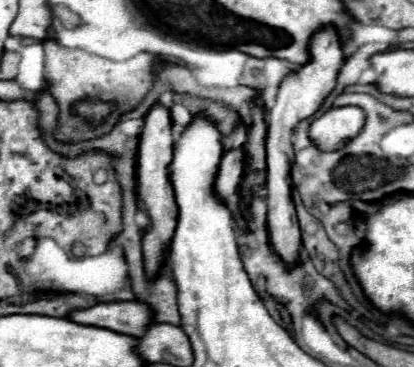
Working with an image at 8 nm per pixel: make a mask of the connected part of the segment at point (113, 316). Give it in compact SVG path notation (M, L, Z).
M101 302L89 310L77 310L69 314L69 320L79 324L101 326L113 332L129 334L139 338L143 334L143 326L151 326L151 314L147 314L147 306L139 306L139 302Z

